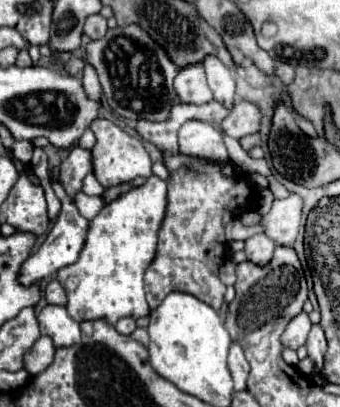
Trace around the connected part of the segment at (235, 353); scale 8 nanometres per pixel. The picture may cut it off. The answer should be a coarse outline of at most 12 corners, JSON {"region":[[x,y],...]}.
{"region":[[231,343],[229,371],[235,391],[243,391],[249,377],[249,361],[243,347]]}

